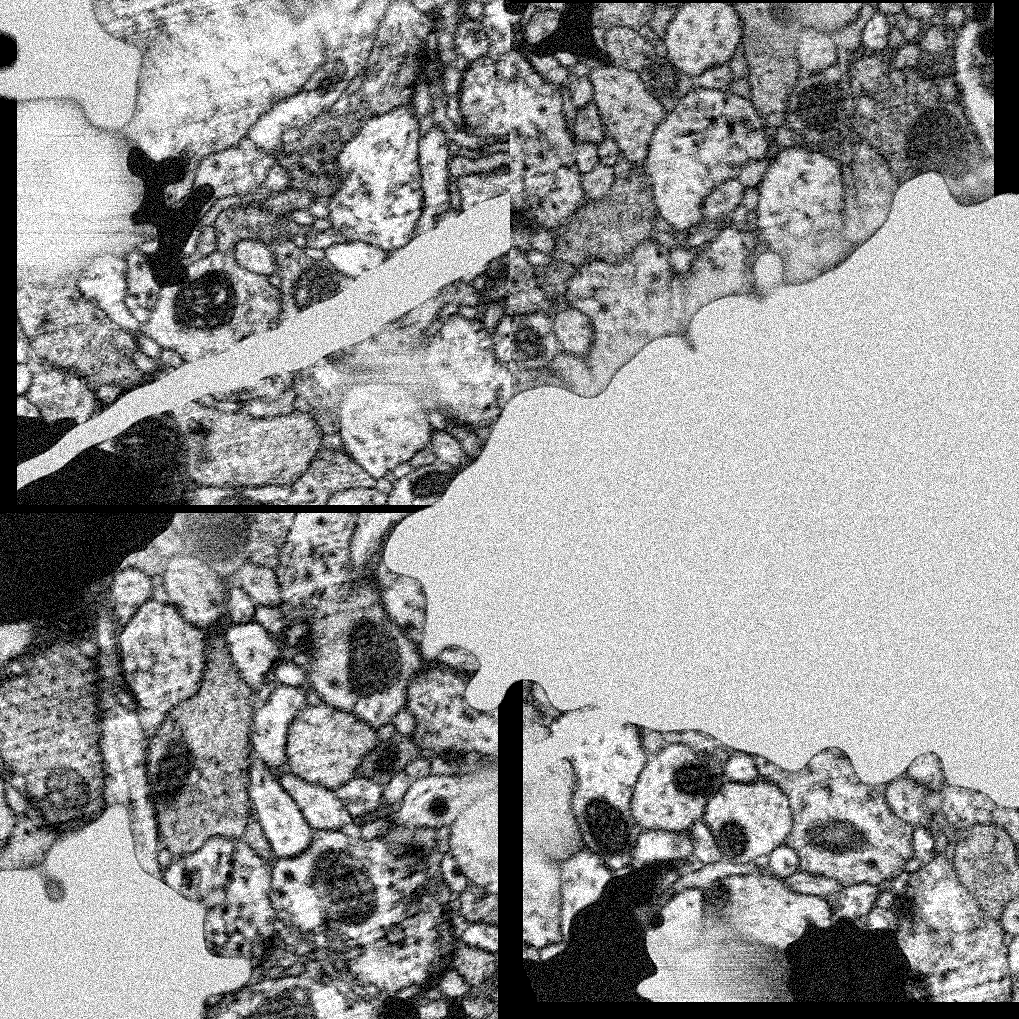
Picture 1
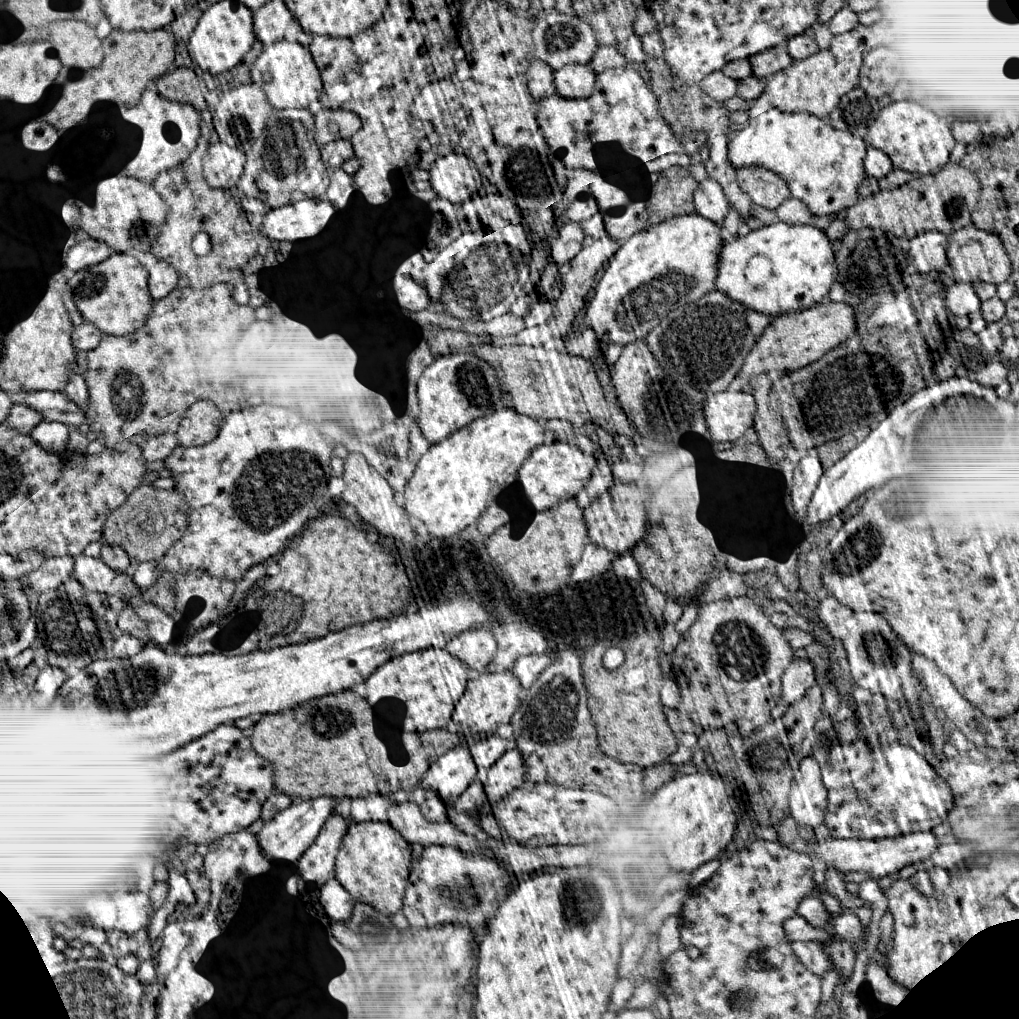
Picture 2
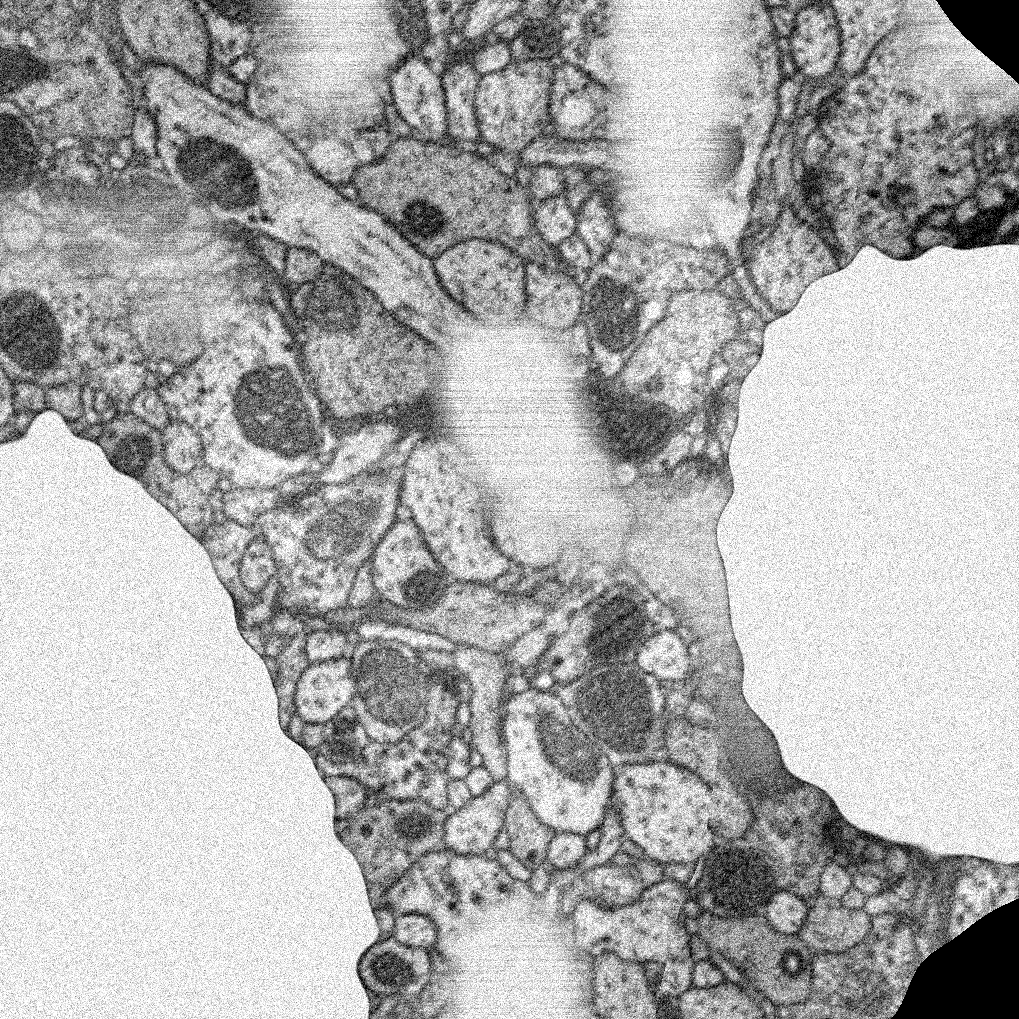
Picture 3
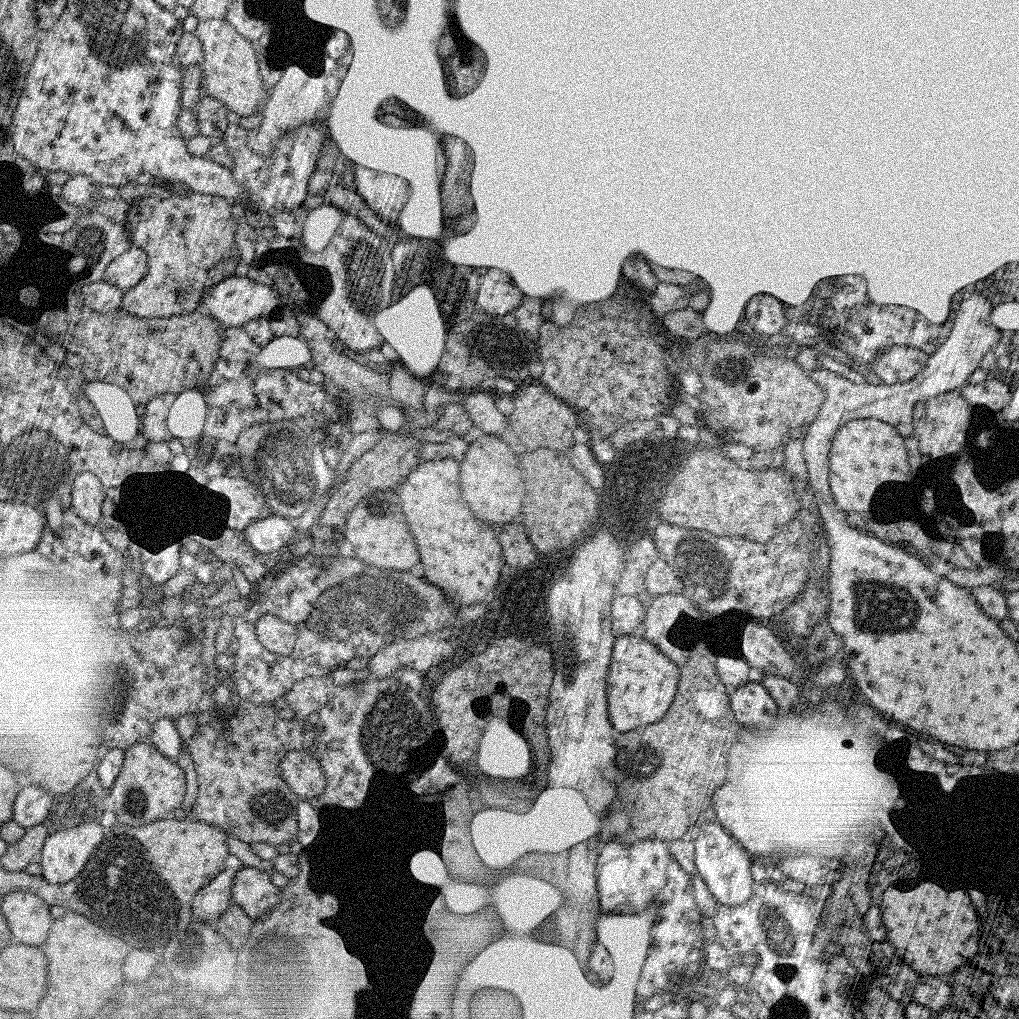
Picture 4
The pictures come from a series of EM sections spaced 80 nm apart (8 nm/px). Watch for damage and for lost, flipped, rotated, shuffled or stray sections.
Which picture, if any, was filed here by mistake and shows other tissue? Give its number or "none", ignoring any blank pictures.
none

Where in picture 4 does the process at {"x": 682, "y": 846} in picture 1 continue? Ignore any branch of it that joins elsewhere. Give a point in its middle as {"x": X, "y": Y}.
{"x": 32, "y": 805}

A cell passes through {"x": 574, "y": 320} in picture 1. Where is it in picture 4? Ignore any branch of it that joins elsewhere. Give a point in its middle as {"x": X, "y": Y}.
{"x": 125, "y": 272}

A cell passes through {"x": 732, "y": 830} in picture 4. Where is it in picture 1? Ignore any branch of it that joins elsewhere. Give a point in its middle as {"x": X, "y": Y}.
{"x": 319, "y": 807}

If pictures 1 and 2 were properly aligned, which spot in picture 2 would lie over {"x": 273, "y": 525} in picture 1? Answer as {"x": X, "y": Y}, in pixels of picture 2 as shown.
{"x": 573, "y": 768}

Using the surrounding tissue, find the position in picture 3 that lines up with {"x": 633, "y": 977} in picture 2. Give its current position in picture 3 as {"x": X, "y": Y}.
{"x": 796, "y": 98}

